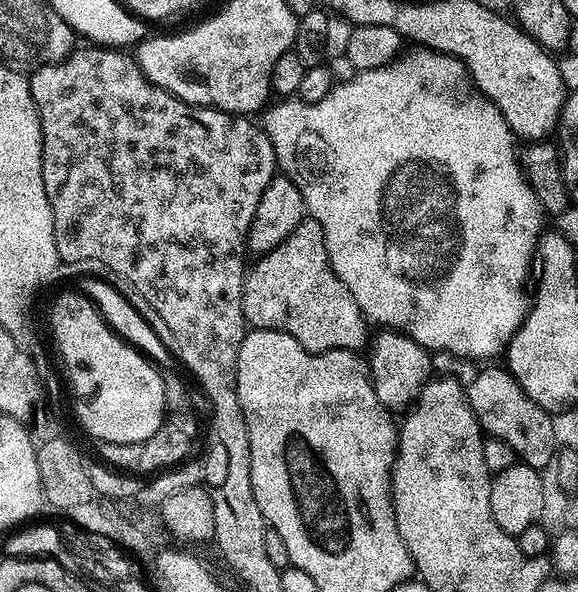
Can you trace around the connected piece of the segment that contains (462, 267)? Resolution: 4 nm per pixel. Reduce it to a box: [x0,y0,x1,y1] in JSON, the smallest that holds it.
[264,50,544,360]

